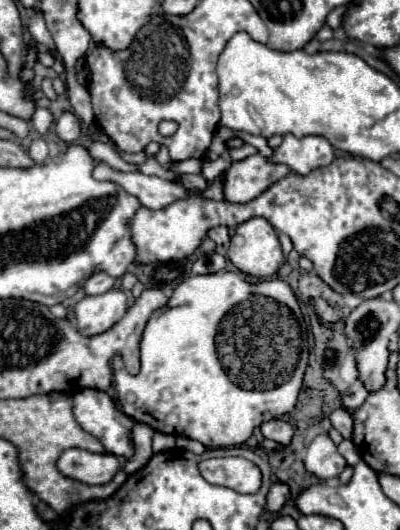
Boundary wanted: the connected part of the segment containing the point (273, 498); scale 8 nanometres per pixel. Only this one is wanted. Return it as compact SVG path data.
M281 482L273 484L273 488L267 494L267 510L279 512L283 508L283 504L287 502L287 498L289 498L289 486L281 484Z

